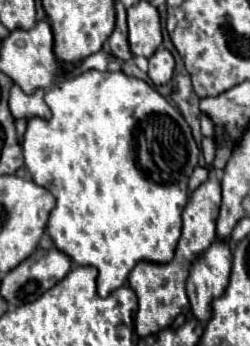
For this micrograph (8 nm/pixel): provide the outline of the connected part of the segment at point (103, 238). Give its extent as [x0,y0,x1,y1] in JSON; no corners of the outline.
[23,71,199,297]

